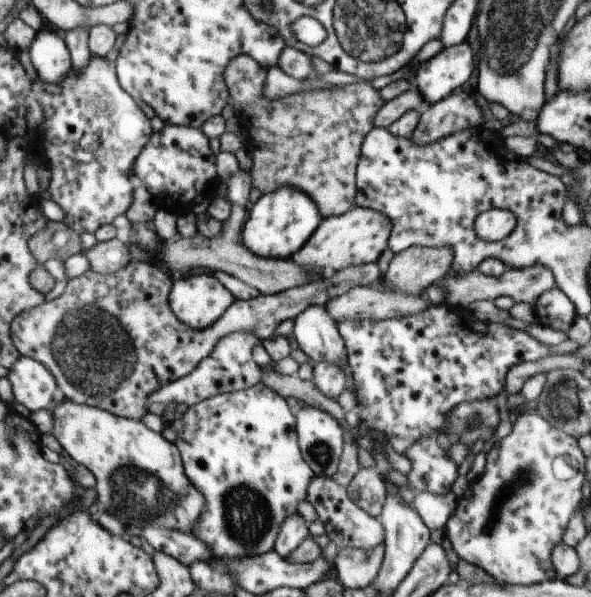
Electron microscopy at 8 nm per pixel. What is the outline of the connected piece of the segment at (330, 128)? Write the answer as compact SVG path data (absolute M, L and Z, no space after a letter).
M249 55L237 57L229 62L225 70L225 82L236 109L240 131L244 136L244 144L252 157L249 172L253 187L261 190L263 195L281 189L281 186L295 186L297 190L309 195L320 210L321 218L344 214L353 204L356 196L356 167L359 165L361 140L371 132L371 120L375 120L375 112L384 107L379 92L375 91L369 81L358 79L357 82L331 87L321 93L299 92L285 98L269 100L265 98L265 80L268 70L259 65Z

